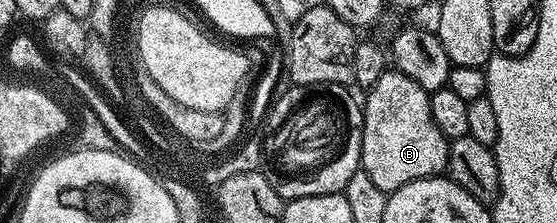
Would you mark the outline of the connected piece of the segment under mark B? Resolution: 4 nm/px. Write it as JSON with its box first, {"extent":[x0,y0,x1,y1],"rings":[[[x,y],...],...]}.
{"extent":[360,71,450,193],"rings":[[[385,71],[365,97],[360,164],[383,193],[393,193],[418,179],[441,176],[447,170],[450,141],[434,123],[429,90],[418,87],[406,75]]]}

